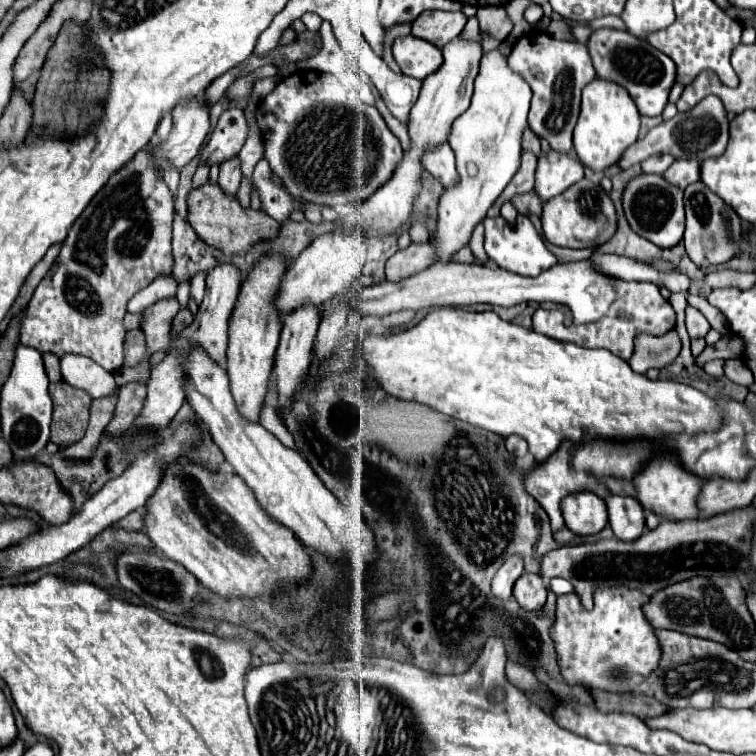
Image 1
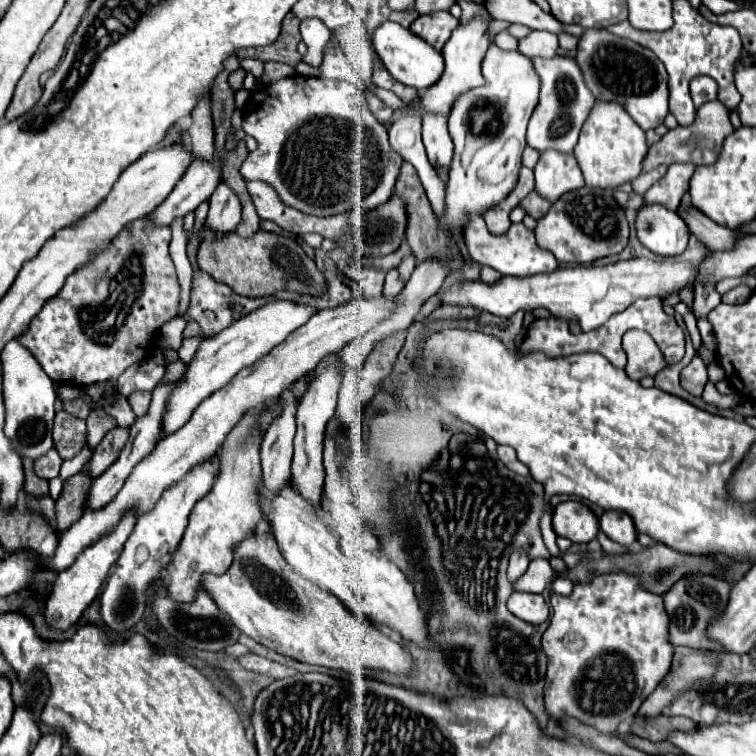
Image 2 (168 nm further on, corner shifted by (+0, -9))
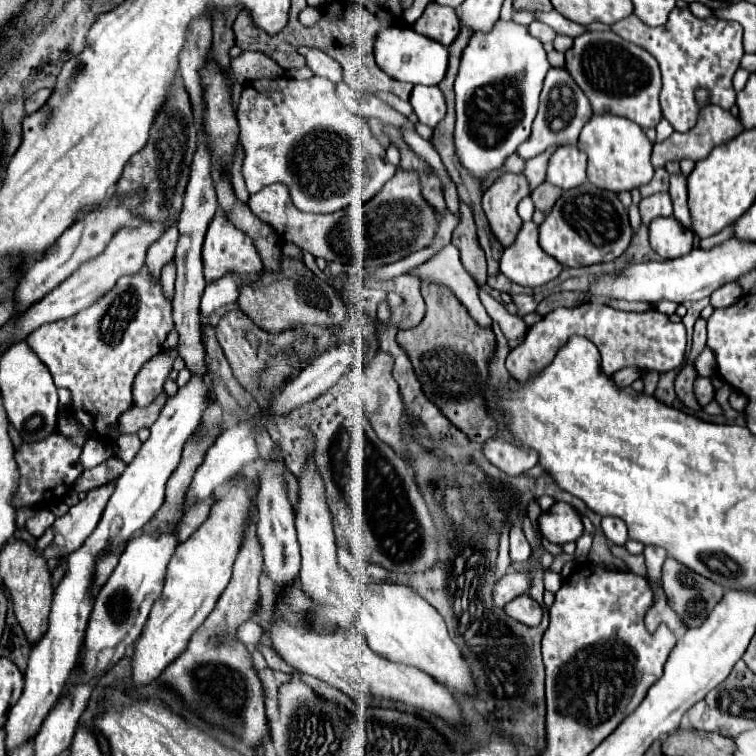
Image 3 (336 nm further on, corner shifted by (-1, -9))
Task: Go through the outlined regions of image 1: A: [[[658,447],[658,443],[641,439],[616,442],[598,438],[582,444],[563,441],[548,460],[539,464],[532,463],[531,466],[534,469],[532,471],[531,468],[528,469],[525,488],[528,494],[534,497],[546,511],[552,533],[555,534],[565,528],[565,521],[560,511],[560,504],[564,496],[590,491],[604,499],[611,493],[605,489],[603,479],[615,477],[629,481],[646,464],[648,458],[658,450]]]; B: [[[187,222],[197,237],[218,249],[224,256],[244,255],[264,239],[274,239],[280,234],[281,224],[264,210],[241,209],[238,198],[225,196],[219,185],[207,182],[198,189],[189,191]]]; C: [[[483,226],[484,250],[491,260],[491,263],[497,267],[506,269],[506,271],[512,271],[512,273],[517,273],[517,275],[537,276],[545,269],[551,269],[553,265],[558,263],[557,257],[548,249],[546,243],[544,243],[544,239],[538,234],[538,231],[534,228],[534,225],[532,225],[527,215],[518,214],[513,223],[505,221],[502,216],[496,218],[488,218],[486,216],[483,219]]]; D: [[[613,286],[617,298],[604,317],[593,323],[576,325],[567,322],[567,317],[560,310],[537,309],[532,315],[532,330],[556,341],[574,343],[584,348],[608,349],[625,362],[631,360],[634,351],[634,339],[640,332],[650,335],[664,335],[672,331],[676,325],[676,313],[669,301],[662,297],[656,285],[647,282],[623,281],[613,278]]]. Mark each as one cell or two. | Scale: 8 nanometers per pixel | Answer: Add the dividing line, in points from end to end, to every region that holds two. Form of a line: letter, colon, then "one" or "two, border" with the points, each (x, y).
A: one
B: one
C: one
D: one

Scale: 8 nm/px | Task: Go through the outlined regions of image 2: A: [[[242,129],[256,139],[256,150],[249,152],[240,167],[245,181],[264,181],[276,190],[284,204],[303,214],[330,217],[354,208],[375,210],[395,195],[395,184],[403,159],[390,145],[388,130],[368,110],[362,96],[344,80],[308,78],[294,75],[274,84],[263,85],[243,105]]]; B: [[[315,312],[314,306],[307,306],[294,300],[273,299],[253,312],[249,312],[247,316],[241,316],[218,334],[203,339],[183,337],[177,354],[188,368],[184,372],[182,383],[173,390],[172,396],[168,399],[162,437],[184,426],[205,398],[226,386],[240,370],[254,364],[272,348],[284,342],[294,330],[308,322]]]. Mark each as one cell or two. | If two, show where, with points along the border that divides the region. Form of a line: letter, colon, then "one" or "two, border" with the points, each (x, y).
A: one
B: two, border (203, 339), (190, 363), (187, 365)

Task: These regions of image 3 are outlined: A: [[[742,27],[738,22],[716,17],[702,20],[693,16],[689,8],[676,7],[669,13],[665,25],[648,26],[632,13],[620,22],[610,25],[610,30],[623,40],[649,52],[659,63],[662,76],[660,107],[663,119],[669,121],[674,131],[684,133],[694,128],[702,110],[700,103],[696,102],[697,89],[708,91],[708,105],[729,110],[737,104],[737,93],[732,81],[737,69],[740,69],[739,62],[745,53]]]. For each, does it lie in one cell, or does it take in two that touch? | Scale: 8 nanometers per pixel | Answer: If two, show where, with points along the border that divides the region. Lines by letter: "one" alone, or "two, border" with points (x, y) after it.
A: one

